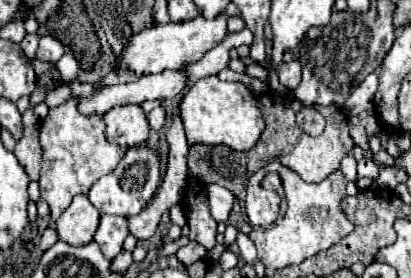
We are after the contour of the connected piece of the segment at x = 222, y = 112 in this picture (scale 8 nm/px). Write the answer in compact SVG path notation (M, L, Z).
M218 76L200 78L194 86L190 86L180 102L180 118L188 146L226 144L232 150L250 150L264 130L264 119L258 110L254 92L242 82L222 82Z

